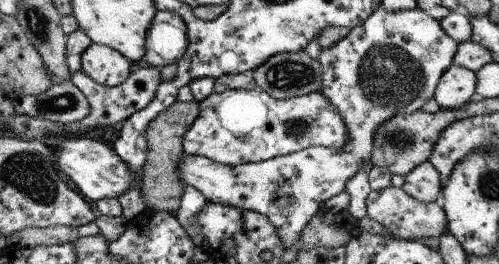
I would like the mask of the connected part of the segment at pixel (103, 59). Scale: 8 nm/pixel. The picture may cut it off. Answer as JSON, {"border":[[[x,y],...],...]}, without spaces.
{"border":[[[92,43],[82,53],[82,71],[97,83],[113,87],[121,85],[132,72],[134,64],[120,51]]]}

